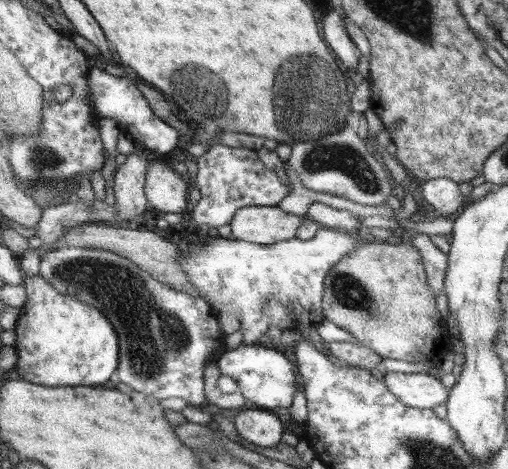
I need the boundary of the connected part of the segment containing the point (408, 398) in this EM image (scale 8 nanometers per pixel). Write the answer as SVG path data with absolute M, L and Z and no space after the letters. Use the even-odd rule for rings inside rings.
M386 371L384 383L409 407L435 409L437 405L445 405L449 399L449 391L439 378L426 373L402 373Z

